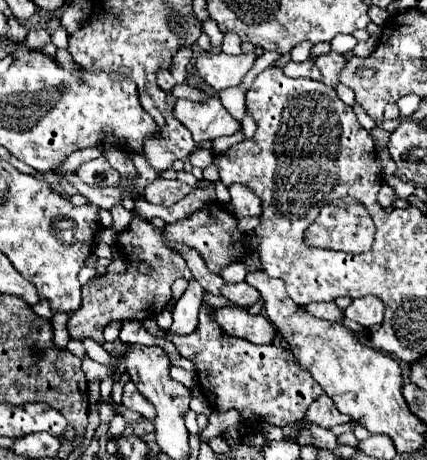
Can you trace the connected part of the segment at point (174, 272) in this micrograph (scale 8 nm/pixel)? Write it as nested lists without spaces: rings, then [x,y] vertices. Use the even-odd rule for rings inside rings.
[[[134,216],[134,220],[126,226],[126,230],[122,230],[116,236],[116,246],[120,250],[120,254],[126,260],[126,272],[124,274],[104,274],[104,276],[96,276],[90,278],[90,282],[86,282],[82,286],[82,306],[78,312],[74,312],[68,318],[68,334],[72,340],[84,340],[84,338],[92,338],[98,344],[104,344],[104,336],[102,330],[106,324],[114,322],[114,320],[148,320],[160,314],[160,310],[166,308],[166,304],[170,302],[170,286],[176,278],[186,278],[190,280],[190,270],[186,266],[186,262],[182,260],[180,254],[172,252],[170,248],[166,248],[162,242],[168,240],[164,230],[156,230],[150,222],[142,220],[140,216]],[[138,262],[146,262],[150,266],[150,274],[140,274],[138,272]]]

